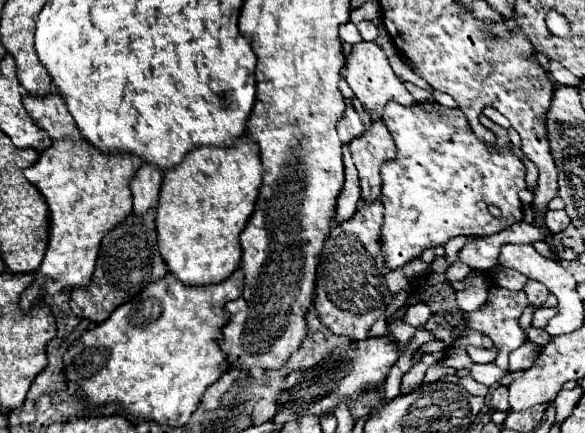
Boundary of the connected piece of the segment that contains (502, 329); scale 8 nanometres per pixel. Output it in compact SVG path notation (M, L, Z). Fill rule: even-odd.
M491 288L489 290L489 300L483 304L483 308L477 310L477 312L465 314L467 328L479 330L495 342L495 346L499 350L495 364L503 370L509 368L509 354L523 344L523 330L519 326L519 316L523 314L525 306L527 306L525 292L513 292L513 290L507 290L507 288Z

